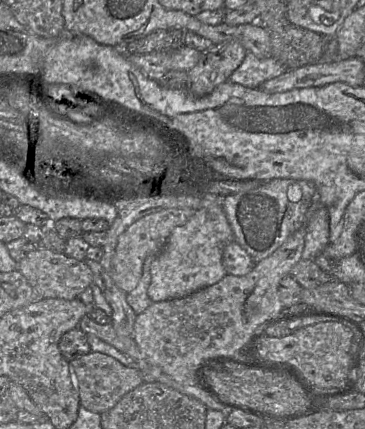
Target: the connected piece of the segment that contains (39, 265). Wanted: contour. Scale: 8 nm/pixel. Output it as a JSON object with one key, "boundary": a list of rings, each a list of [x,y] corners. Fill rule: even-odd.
{"boundary":[[[36,248],[17,262],[17,269],[23,274],[33,290],[42,298],[72,300],[93,284],[92,271],[84,260],[77,260],[46,248]]]}

